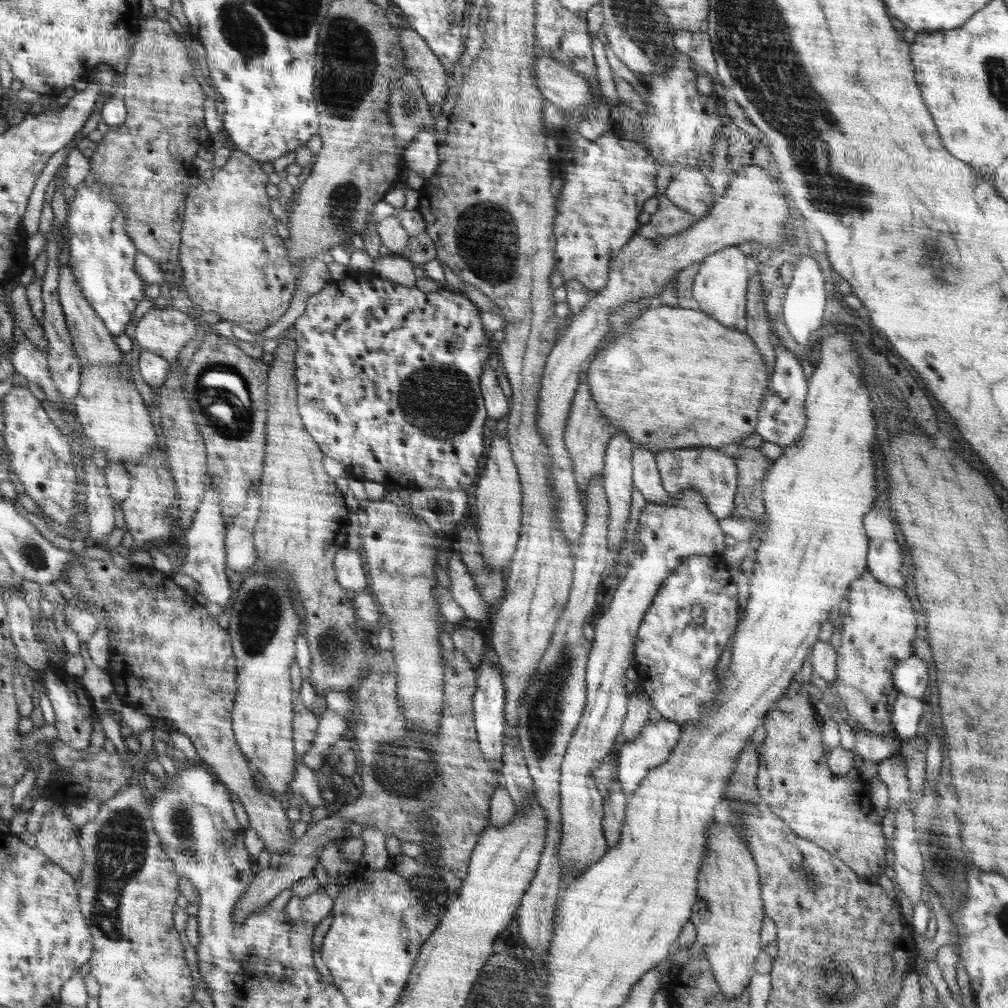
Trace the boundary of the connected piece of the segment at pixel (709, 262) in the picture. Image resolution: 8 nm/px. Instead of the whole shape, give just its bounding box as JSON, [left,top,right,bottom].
[693,245,751,329]

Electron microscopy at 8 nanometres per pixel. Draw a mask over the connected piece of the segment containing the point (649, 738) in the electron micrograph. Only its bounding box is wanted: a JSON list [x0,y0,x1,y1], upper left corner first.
[617,718,681,798]

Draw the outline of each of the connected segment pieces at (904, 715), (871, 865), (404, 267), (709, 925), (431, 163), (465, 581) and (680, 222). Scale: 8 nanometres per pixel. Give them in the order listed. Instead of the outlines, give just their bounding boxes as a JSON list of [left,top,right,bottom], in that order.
[[891,693,924,740],[757,681,885,884],[372,254,417,288],[692,823,764,999],[403,128,440,180],[447,550,492,621],[636,194,697,239]]

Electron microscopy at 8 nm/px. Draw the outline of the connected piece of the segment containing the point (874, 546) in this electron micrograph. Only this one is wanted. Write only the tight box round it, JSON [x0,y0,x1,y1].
[867,538,904,588]

